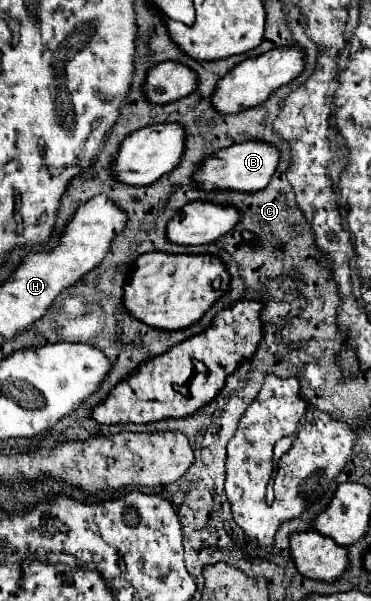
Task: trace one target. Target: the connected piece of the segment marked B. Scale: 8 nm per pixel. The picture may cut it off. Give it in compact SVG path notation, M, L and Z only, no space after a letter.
M247 140L235 146L229 146L227 150L219 150L203 166L195 172L197 186L205 190L243 190L243 192L257 192L267 186L267 182L273 178L277 166L279 166L281 152L277 146L267 144L265 140Z

